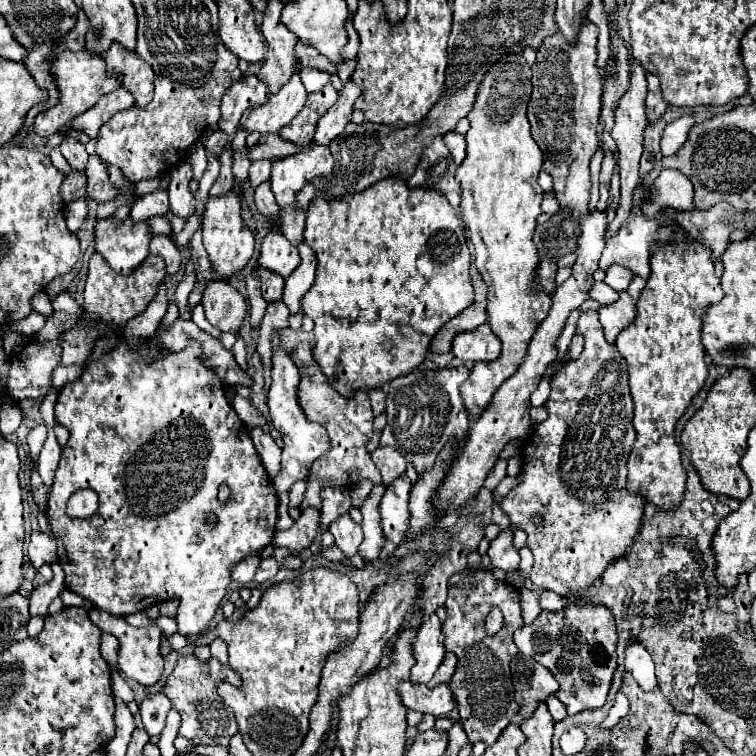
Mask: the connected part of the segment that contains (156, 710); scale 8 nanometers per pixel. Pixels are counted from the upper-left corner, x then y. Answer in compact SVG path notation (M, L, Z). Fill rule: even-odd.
M164 694L146 696L146 700L140 706L140 714L142 714L144 728L150 736L158 736L164 730L166 714L168 714L170 708L172 708L170 700Z

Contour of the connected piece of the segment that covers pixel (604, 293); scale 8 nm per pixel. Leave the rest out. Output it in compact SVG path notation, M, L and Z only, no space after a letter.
M596 282L596 284L592 286L590 298L592 298L592 300L596 300L598 304L608 306L608 304L612 304L612 302L616 302L616 300L618 300L618 292L616 292L616 290L612 290L612 288L610 288L608 284L604 284L604 282Z

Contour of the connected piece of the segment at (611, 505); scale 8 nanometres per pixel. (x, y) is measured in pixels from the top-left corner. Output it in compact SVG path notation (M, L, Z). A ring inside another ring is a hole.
M588 310L578 320L576 334L586 338L584 350L576 360L564 364L564 368L552 380L552 392L548 402L548 420L536 424L534 434L522 442L522 476L520 484L510 490L502 500L502 510L510 516L512 524L528 532L528 546L534 554L530 580L544 590L554 590L560 596L578 596L590 588L604 570L628 556L628 548L642 526L644 500L630 496L626 488L626 462L636 440L632 426L632 398L628 386L628 366L620 352L606 342L598 314ZM534 516L542 518L542 524L534 524Z

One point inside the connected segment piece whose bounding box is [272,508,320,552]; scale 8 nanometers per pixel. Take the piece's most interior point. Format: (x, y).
(300, 536)

